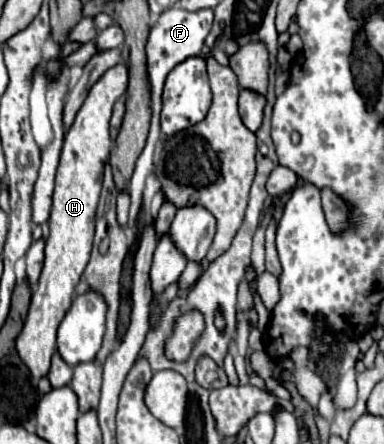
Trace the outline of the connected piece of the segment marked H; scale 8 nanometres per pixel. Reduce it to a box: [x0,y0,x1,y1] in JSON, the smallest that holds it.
[16,62,128,380]

